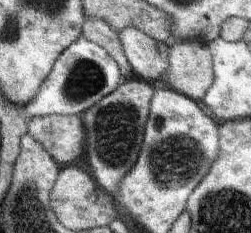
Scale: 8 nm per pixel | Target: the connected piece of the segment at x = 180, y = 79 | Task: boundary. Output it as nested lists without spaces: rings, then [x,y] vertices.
[[[188,41],[168,48],[169,67],[163,80],[192,100],[203,100],[215,79],[212,55],[206,44]]]

